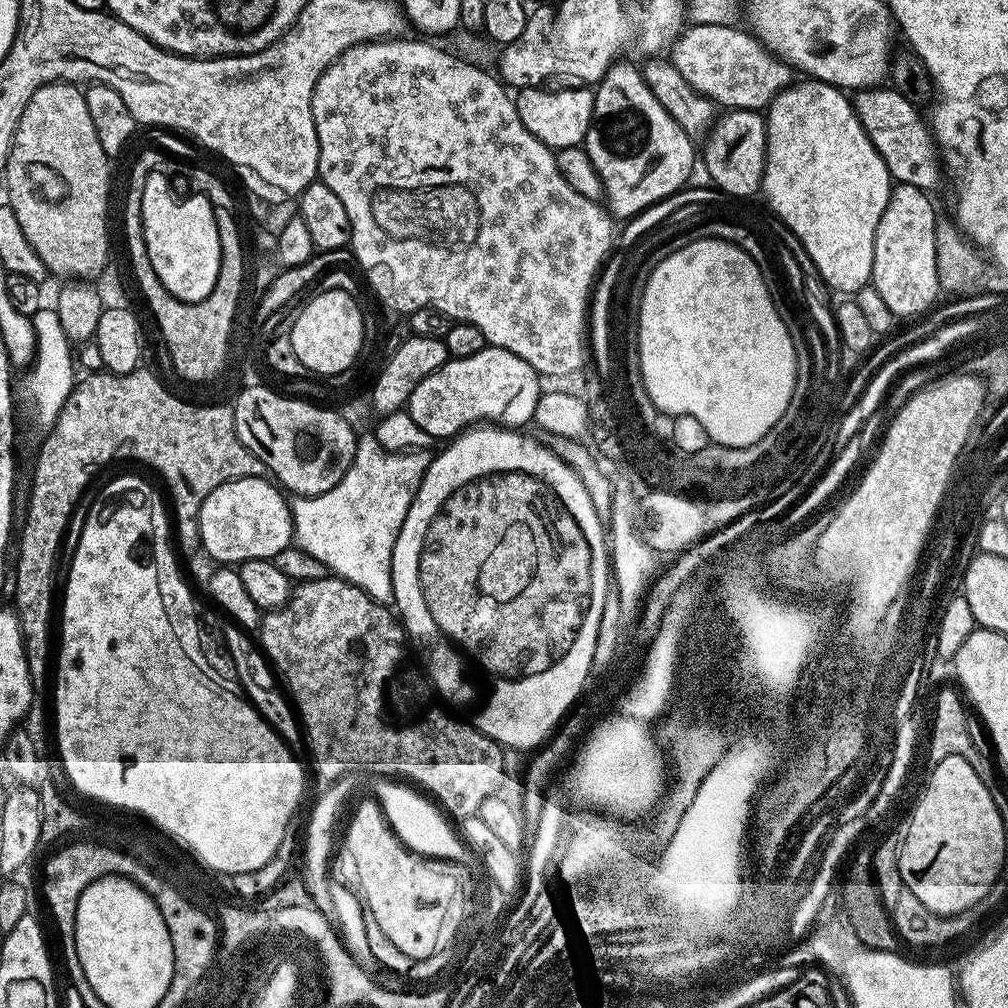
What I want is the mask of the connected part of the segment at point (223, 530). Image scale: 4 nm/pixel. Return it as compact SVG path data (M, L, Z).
M262 476L227 480L218 490L214 490L202 502L198 525L198 544L208 551L208 556L220 566L238 566L247 560L272 560L278 550L286 550L294 540L292 509L289 501L284 501L285 493L271 479Z

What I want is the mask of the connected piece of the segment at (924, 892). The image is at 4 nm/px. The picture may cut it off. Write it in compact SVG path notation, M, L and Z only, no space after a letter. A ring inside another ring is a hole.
M955 754L944 756L936 764L936 769L928 776L928 785L924 788L924 793L920 796L920 801L916 804L916 809L912 812L912 817L908 820L908 829L903 829L903 843L900 846L900 868L901 878L905 889L914 893L924 905L930 910L934 910L934 914L942 914L943 916L953 916L959 912L967 913L968 908L976 908L982 897L988 893L992 885L1000 878L1000 868L1006 862L1004 856L1004 836L1006 829L1002 826L1002 818L998 806L994 806L994 798L992 797L992 789L988 788L982 778L978 778L978 774L974 774L974 766L970 766L970 762L966 762L966 758Z

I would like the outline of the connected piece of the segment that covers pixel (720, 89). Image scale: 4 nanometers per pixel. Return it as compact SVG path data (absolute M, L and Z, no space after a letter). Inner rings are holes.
M692 24L685 27L670 49L670 59L678 74L682 74L682 78L686 78L686 82L690 82L696 92L713 100L721 109L745 108L751 112L764 110L778 93L793 83L794 70L764 47L751 31L741 28L730 24Z

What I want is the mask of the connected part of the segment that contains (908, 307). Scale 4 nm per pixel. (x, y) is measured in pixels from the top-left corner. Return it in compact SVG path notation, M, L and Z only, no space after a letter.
M897 183L888 195L882 218L878 218L870 283L898 318L920 316L938 300L940 283L934 266L934 230L938 213L931 198L927 191L917 186Z

